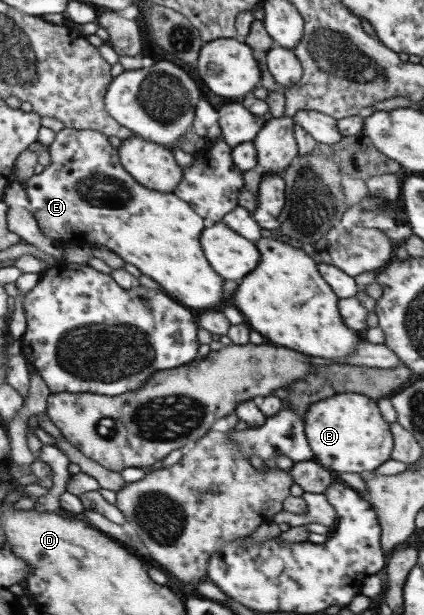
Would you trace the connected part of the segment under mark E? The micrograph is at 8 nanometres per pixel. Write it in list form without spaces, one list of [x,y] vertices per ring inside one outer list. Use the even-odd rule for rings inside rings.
[[[63,127],[46,147],[48,165],[22,182],[29,204],[35,207],[33,217],[37,227],[46,238],[61,246],[108,248],[124,262],[136,266],[144,276],[158,282],[168,297],[182,306],[212,310],[222,304],[222,278],[208,266],[198,244],[204,222],[190,210],[189,204],[174,193],[158,192],[138,184],[123,169],[117,149],[112,148],[108,138],[100,132]]]

